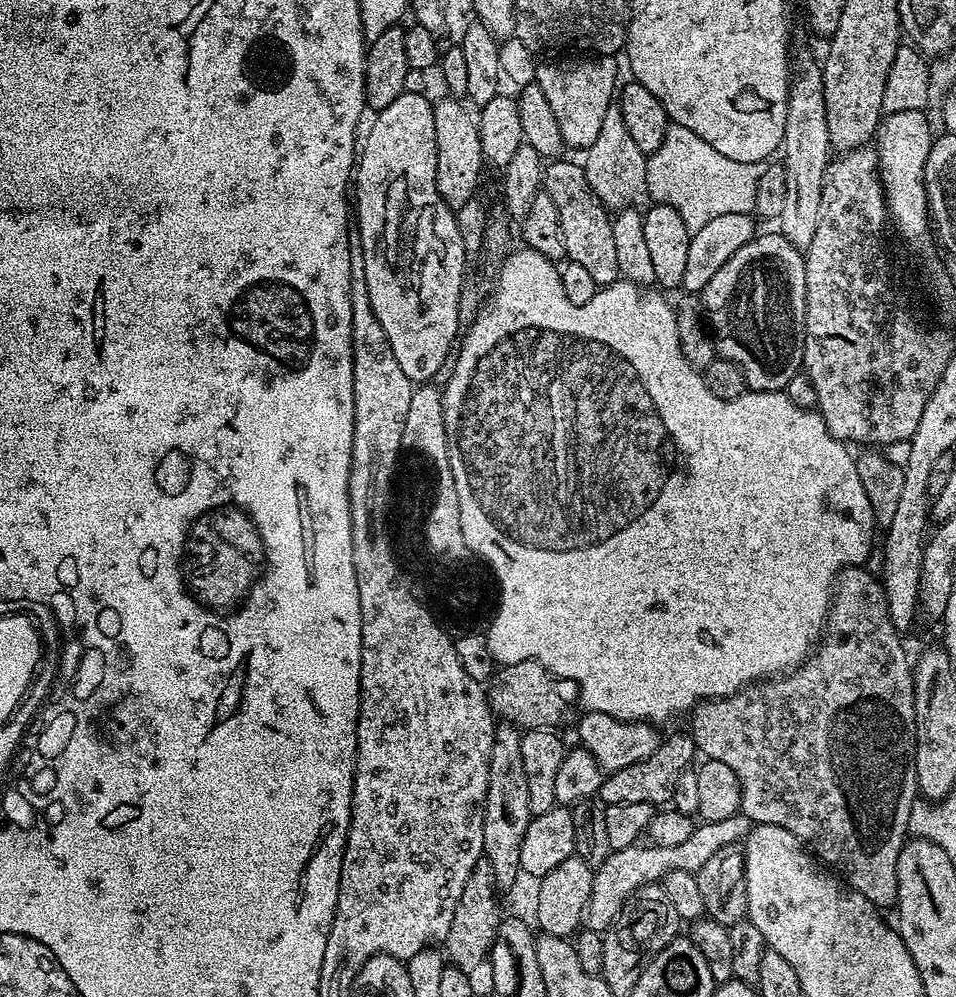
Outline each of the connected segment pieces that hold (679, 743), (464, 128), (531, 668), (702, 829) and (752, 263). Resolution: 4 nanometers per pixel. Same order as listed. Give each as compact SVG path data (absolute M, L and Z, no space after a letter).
M665 735L660 745L654 750L654 754L650 754L650 758L642 762L634 762L634 766L626 766L626 770L607 773L600 787L598 800L601 800L601 805L604 806L618 802L646 802L653 806L667 805L678 786L678 778L683 772L693 767L692 759L695 756L698 756L698 749L691 735Z
M456 98L436 100L434 110L434 138L436 139L436 181L438 194L453 210L461 210L476 196L480 188L480 171L486 168L480 142L480 125Z
M519 660L513 664L505 664L497 667L487 685L488 706L501 721L515 724L521 730L555 729L556 723L564 716L564 700L552 683L554 680L548 669L536 660Z
M737 814L730 818L722 818L722 822L697 823L693 827L690 838L686 838L686 842L682 842L682 846L674 846L673 848L633 846L617 852L612 851L602 862L602 866L595 869L592 878L592 893L588 899L588 906L584 909L583 927L589 932L604 933L614 922L616 915L620 913L620 908L625 900L637 888L663 881L667 872L673 872L676 868L680 868L684 872L696 873L706 864L710 854L716 854L718 850L722 850L722 846L740 844L753 827L752 821L747 820L743 814Z
M772 230L765 236L756 234L748 244L742 246L729 258L729 261L714 274L714 278L710 278L710 282L706 282L702 291L702 312L716 345L717 357L734 362L738 370L742 370L745 385L753 392L778 392L787 389L790 378L794 378L801 371L804 362L804 323L806 322L806 262L804 257L805 253L795 248L785 236L780 235L779 231Z

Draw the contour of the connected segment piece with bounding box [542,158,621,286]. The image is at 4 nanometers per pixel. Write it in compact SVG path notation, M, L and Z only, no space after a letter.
M556 158L552 164L543 169L542 191L554 202L558 210L558 219L562 222L562 238L566 238L566 257L578 262L594 277L597 286L613 284L621 279L618 270L618 258L614 247L614 230L612 216L604 203L590 190L590 182L586 182L583 163L576 164L569 158Z

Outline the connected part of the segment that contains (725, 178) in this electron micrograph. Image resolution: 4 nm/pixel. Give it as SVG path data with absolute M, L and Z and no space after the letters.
M669 123L662 146L650 153L647 162L649 197L655 203L674 206L691 233L722 214L748 214L754 209L761 169L750 162L734 162L734 158L718 154L710 142L698 138L698 134L686 130L686 126Z

